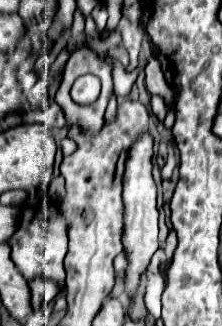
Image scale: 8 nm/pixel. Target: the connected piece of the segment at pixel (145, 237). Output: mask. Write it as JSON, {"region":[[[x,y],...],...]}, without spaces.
{"region":[[[143,132],[127,152],[127,162],[125,162],[125,176],[123,176],[123,218],[125,218],[125,228],[123,228],[123,248],[127,256],[127,270],[125,270],[125,296],[127,300],[133,298],[133,294],[139,288],[141,274],[145,272],[151,256],[159,248],[157,240],[157,186],[151,176],[153,164],[153,136],[149,132]]]}

